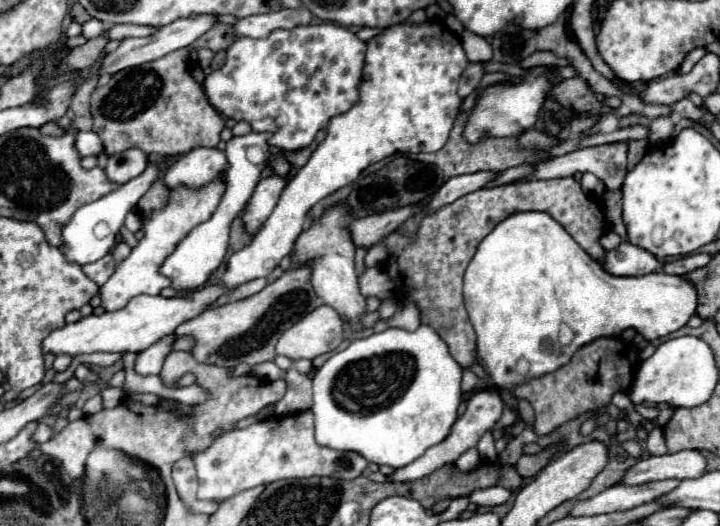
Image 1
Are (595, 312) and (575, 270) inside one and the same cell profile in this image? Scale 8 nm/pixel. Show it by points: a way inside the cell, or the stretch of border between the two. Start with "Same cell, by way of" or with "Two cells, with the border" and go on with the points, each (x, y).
Same cell, by way of (591, 287)

